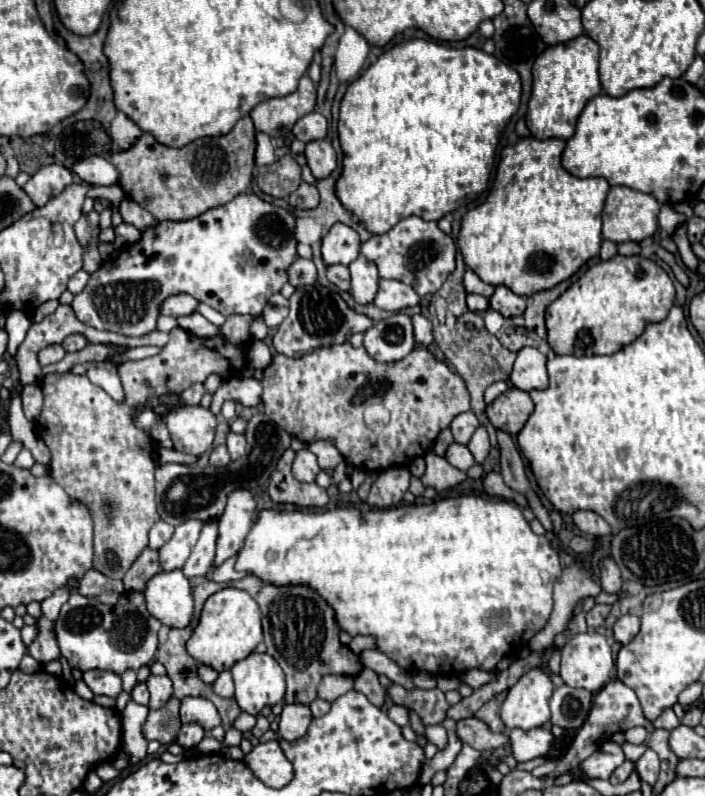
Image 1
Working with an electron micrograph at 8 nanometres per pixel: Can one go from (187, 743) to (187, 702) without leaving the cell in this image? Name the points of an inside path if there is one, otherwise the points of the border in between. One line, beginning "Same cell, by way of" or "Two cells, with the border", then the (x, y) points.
Two cells, with the border (183, 724), (197, 723), (198, 725), (202, 726), (202, 729), (204, 729), (204, 731), (206, 731), (207, 734)

